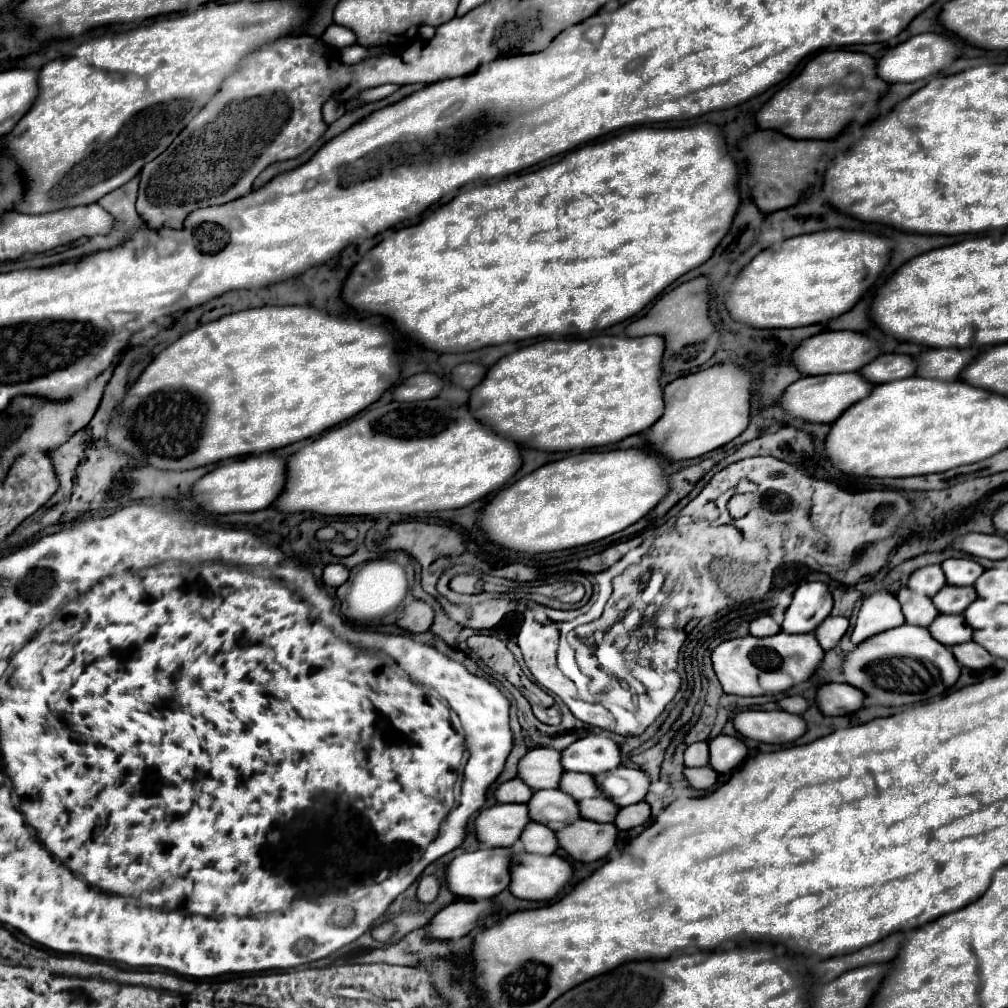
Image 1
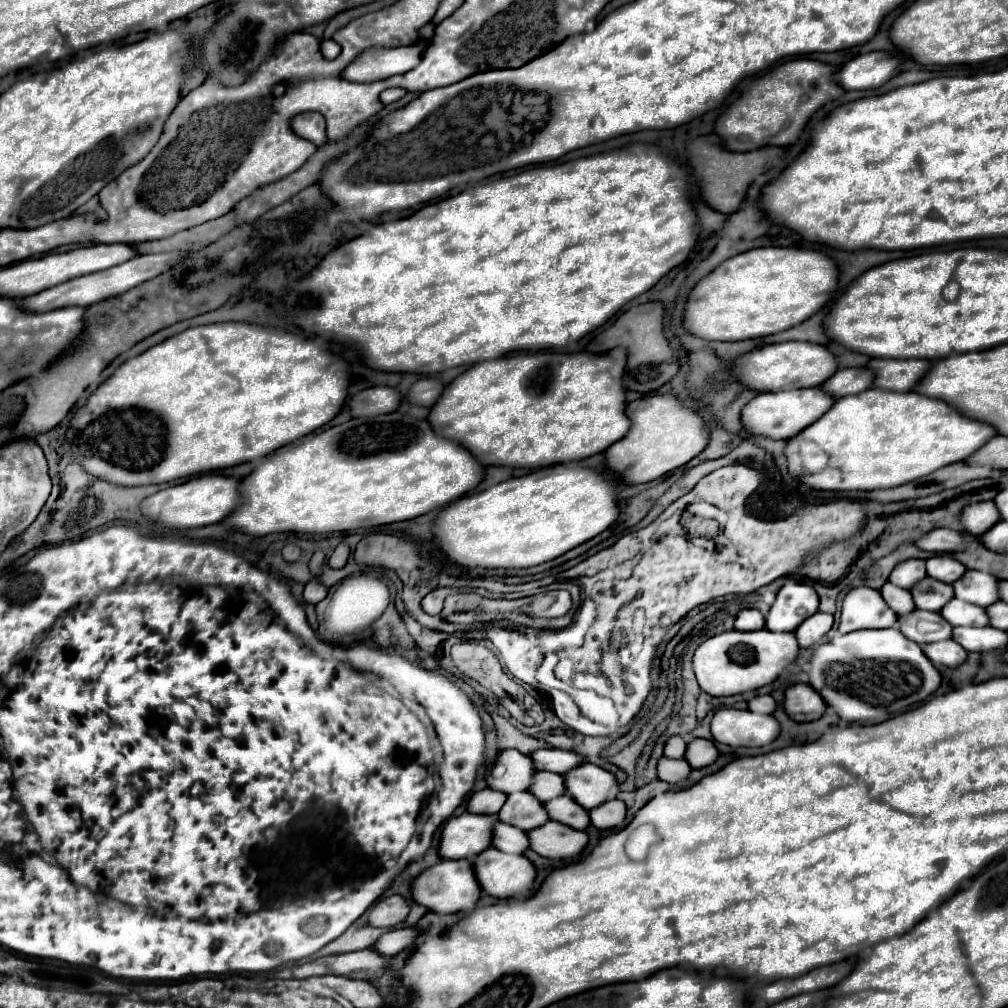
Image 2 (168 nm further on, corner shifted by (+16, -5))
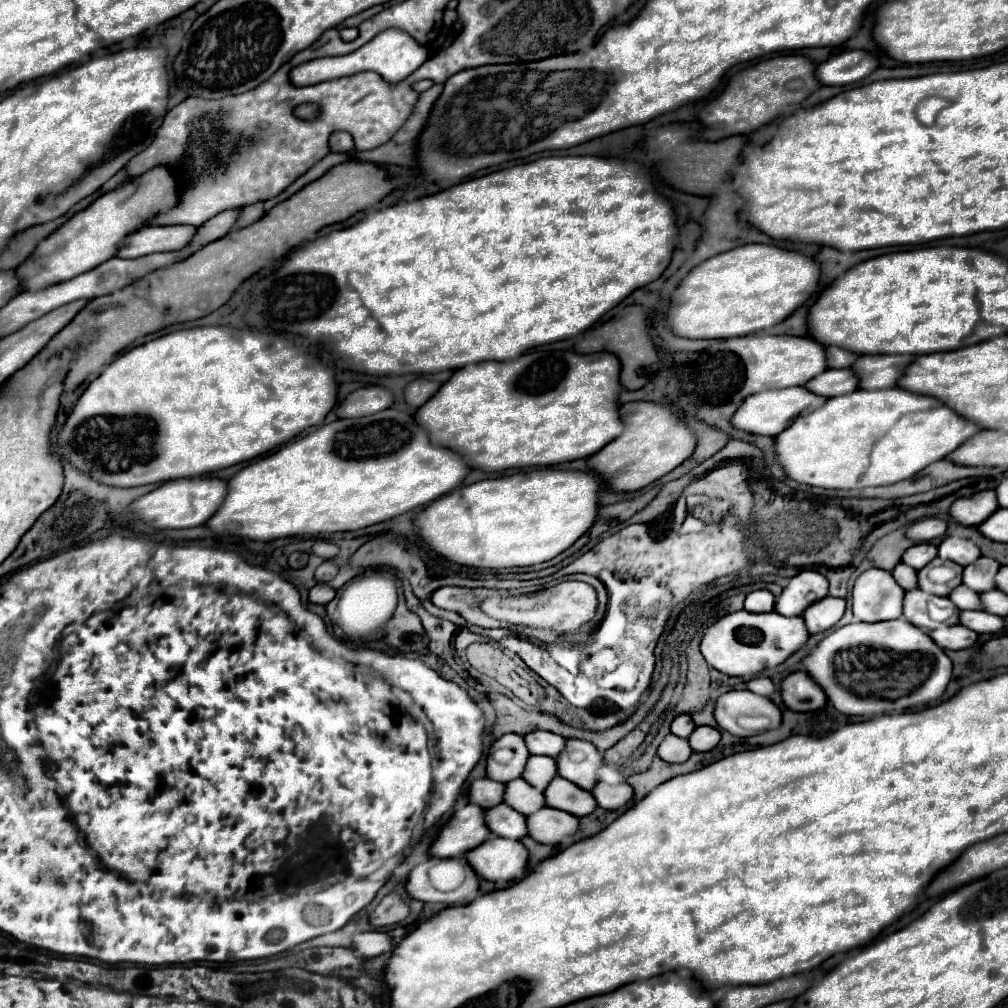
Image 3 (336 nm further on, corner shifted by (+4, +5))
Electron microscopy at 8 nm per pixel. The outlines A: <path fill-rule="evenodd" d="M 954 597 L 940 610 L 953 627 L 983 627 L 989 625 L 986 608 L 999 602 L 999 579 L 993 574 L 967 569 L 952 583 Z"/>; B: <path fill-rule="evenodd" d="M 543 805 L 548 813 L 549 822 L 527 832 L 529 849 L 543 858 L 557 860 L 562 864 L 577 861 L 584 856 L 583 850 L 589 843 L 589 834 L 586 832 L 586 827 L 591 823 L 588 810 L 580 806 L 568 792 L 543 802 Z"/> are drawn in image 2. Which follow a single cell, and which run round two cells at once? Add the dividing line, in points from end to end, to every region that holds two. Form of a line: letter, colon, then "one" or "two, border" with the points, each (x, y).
A: two, border (954, 597), (969, 603), (975, 603), (985, 609)
B: two, border (549, 820), (554, 819), (569, 825), (573, 829), (585, 831)

